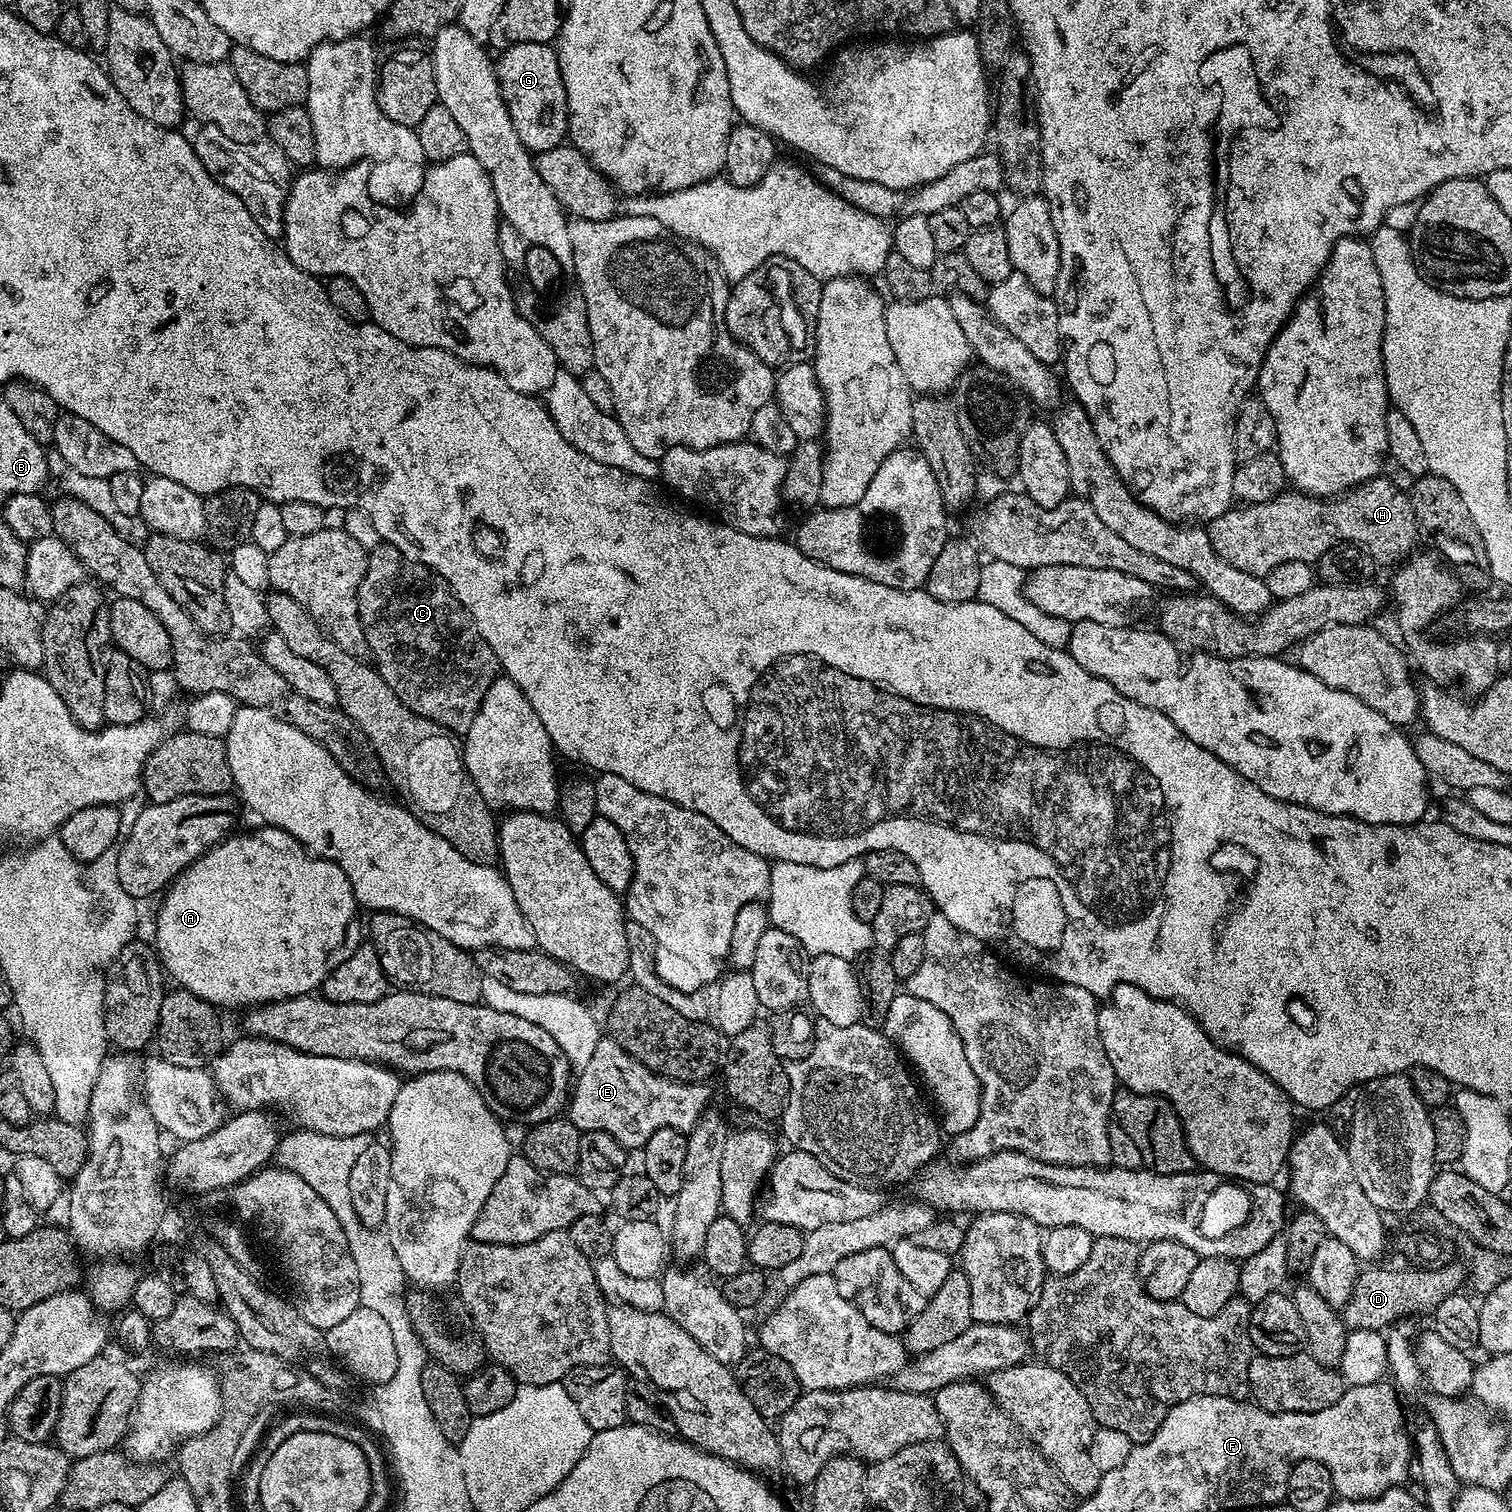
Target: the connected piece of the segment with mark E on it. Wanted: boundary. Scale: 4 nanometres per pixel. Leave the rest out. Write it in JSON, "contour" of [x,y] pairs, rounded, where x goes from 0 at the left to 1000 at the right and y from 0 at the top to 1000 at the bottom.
{"contour":[[[397,687],[393,692],[390,702],[383,707],[377,727],[374,731],[375,740],[383,749],[398,748],[405,751],[413,761],[425,760],[433,747],[445,746],[453,750],[457,749],[463,737],[469,732],[468,717],[442,714],[431,709],[422,702],[409,689]]]}

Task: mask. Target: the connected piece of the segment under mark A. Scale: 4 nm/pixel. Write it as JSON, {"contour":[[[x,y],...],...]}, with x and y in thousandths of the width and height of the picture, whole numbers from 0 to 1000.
{"contour":[[[171,546],[167,550],[161,550],[159,553],[151,552],[146,556],[142,561],[138,561],[135,565],[132,566],[123,575],[120,577],[108,591],[108,596],[106,598],[106,604],[103,606],[103,623],[102,628],[106,633],[108,642],[112,646],[116,647],[116,650],[120,653],[131,657],[137,664],[144,667],[159,667],[163,668],[173,664],[181,664],[182,661],[191,661],[193,659],[202,659],[208,657],[214,651],[214,648],[222,640],[226,639],[231,631],[239,623],[238,619],[238,608],[235,606],[237,599],[235,592],[233,591],[231,583],[225,572],[213,569],[206,565],[200,558],[196,557],[194,553],[189,552],[189,549],[179,546]]]}

